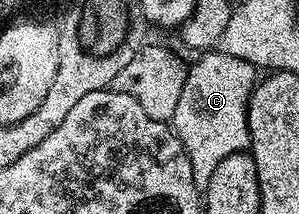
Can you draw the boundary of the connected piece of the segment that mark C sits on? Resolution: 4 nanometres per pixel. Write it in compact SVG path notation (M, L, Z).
M211 49L195 59L198 60L191 62L186 72L172 130L184 145L188 161L192 161L194 183L205 189L224 157L245 152L250 146L248 101L254 92L256 68L240 57L232 57L225 49Z

